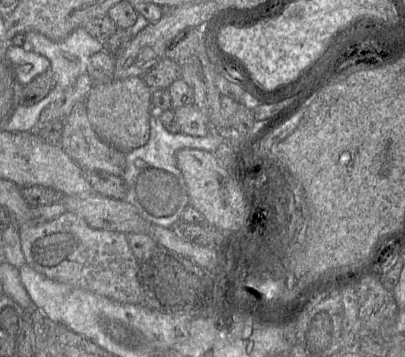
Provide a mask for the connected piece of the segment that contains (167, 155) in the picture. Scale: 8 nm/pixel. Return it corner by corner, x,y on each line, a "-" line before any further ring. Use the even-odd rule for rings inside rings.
152,107
148,142
126,154
126,168
121,177
127,188
124,201
133,205
146,222
168,229
173,228
181,220
185,208
190,205
184,177
177,167
176,153
186,148
214,153
223,142
223,136
212,130
204,137
172,134
165,129
158,112

